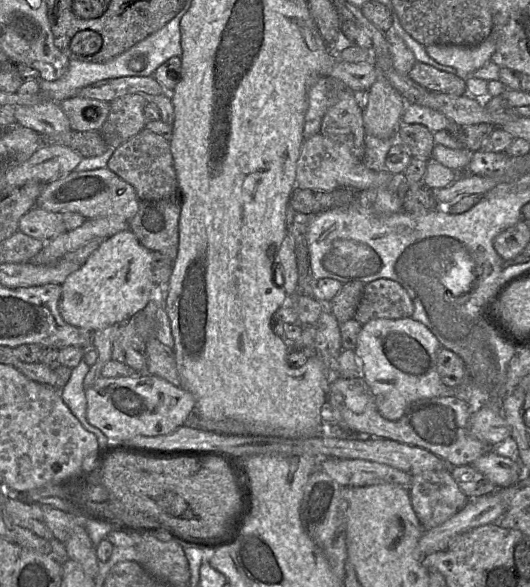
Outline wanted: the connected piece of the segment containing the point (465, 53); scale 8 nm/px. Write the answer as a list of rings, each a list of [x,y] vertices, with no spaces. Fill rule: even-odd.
[[[490,34],[478,45],[431,45],[426,47],[426,52],[439,64],[453,67],[470,76],[471,73],[491,62],[495,49],[495,36]]]

